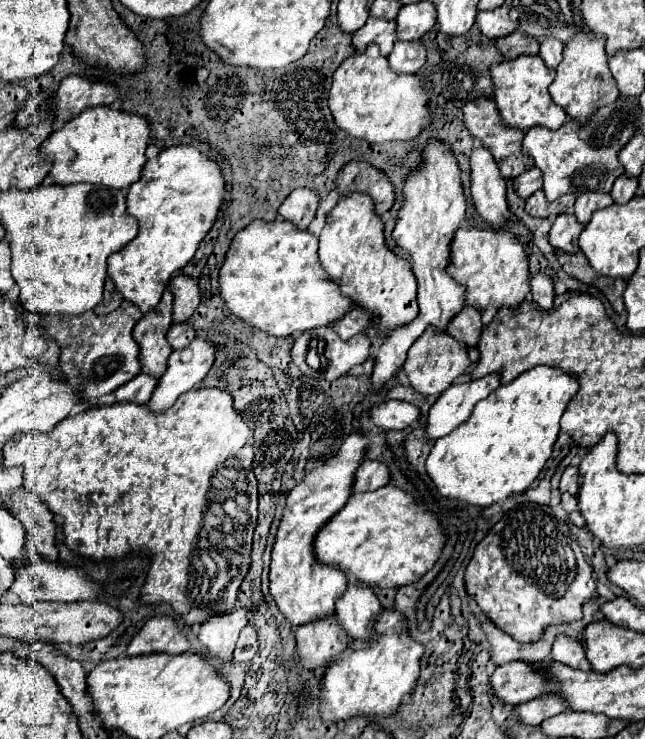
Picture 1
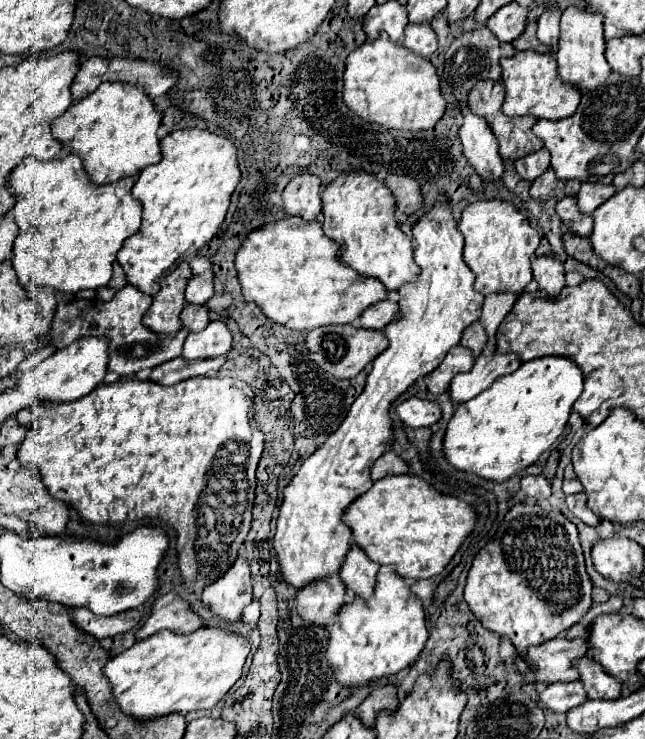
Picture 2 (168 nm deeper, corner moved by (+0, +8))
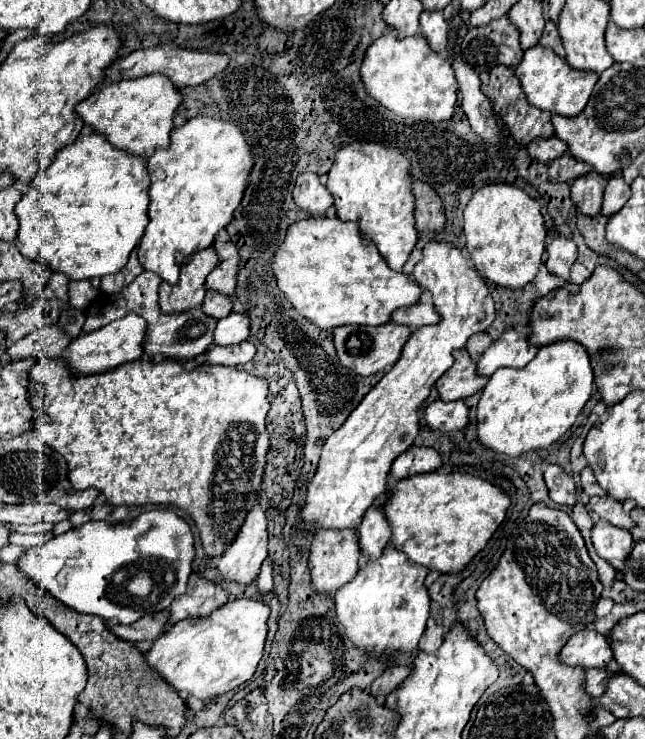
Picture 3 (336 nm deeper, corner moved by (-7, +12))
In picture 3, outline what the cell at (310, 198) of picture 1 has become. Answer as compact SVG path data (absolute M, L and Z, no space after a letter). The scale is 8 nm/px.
M305 172L297 178L293 188L293 200L301 210L309 212L311 216L323 216L325 210L333 206L333 196L313 172Z

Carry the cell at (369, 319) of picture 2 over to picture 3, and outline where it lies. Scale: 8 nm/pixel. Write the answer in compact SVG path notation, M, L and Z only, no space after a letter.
M419 302L415 306L407 306L407 308L399 308L397 312L393 312L393 322L395 324L405 324L409 328L419 328L419 326L429 326L429 324L437 324L441 320L441 316L437 314L433 302Z

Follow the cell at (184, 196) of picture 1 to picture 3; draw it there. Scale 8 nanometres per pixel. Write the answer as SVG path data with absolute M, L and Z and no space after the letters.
M197 116L187 124L171 130L171 140L167 148L157 148L149 156L149 176L151 176L151 204L149 204L149 224L139 244L139 262L145 270L159 274L165 282L175 284L179 280L179 270L193 252L203 250L213 244L213 236L233 220L233 212L239 206L247 176L253 168L253 158L245 136L233 122Z

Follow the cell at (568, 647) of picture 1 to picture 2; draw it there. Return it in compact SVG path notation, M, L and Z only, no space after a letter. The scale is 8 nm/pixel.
M590 656L576 658L572 662L572 668L578 670L580 682L584 684L584 690L588 698L618 698L622 694L622 684L608 676L598 662L594 662Z

